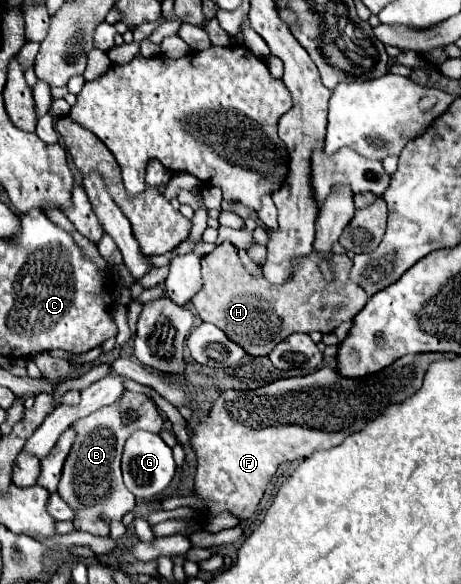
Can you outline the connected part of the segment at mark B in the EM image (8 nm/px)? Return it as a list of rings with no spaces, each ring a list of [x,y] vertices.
[[[126,391],[112,405],[96,409],[88,417],[82,417],[70,425],[76,433],[76,439],[62,469],[58,495],[76,511],[76,517],[72,521],[76,531],[86,531],[92,535],[110,535],[110,523],[122,521],[124,513],[134,509],[136,499],[122,483],[120,473],[122,447],[134,431],[144,429],[150,433],[160,433],[162,423],[164,419],[146,395]]]

